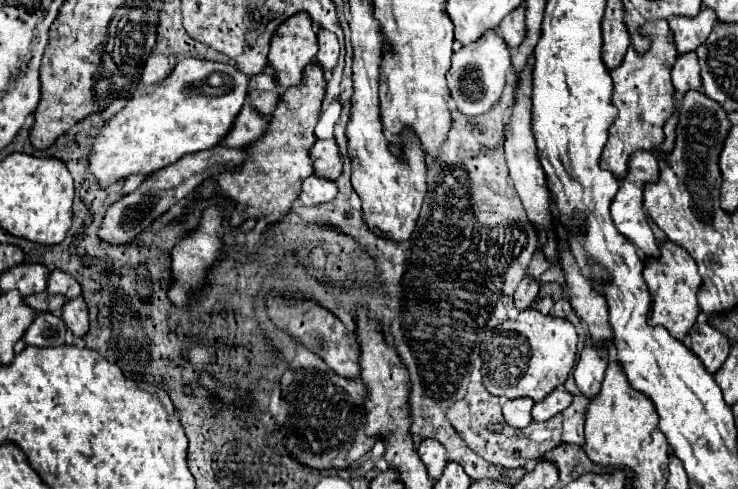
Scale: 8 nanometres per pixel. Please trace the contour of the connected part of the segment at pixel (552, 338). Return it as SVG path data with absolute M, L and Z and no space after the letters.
M534 308L524 310L496 326L494 334L488 336L482 344L482 384L490 394L510 398L502 402L506 424L512 428L526 428L532 422L530 412L534 402L544 400L546 394L564 384L572 372L576 360L576 344L578 334L568 320L546 316Z

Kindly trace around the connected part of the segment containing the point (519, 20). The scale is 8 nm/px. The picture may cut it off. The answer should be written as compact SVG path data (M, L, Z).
M518 6L516 10L512 10L512 14L508 14L500 26L496 28L496 32L508 42L508 46L512 50L516 50L516 46L520 46L520 42L524 40L526 34L526 18L524 18L524 6Z

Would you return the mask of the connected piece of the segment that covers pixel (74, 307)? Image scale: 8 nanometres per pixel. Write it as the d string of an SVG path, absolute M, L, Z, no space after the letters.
M82 296L72 298L64 304L62 308L62 320L68 326L68 330L76 336L82 338L88 332L88 306Z

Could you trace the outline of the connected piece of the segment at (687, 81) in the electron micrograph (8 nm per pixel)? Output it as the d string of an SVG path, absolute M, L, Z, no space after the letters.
M696 52L678 56L672 68L672 84L678 94L684 94L692 88L700 88L700 64Z

